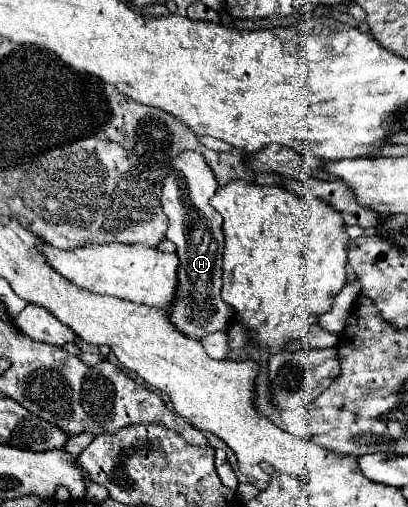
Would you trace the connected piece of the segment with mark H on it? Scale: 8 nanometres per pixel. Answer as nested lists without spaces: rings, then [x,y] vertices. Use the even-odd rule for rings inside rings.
[[[184,152],[174,158],[172,172],[162,184],[162,210],[168,218],[166,238],[176,244],[176,254],[180,258],[178,266],[178,288],[174,294],[174,304],[168,310],[168,320],[182,334],[202,340],[210,332],[226,332],[232,324],[234,310],[222,300],[222,256],[224,256],[224,234],[222,216],[210,206],[218,182],[210,166],[198,152]]]

